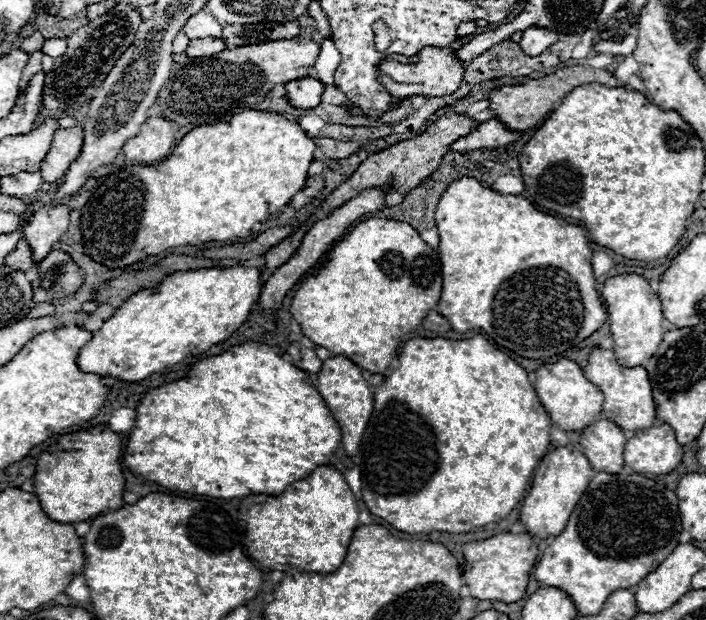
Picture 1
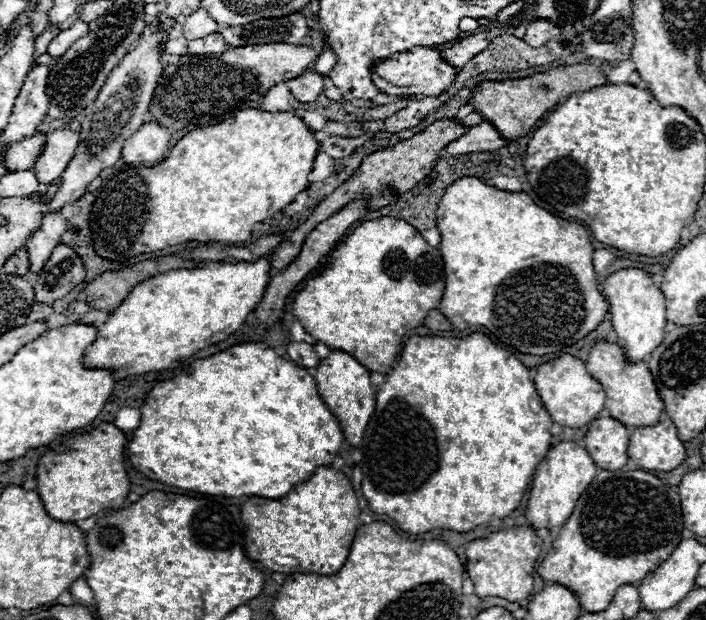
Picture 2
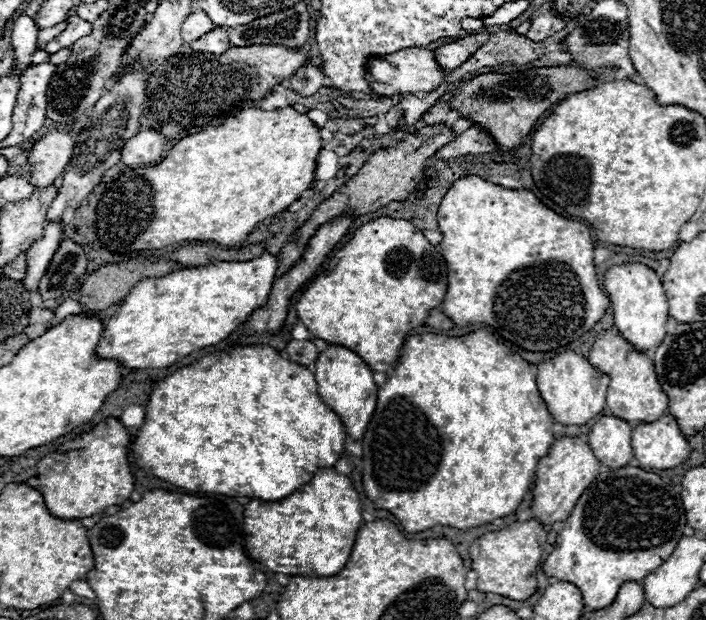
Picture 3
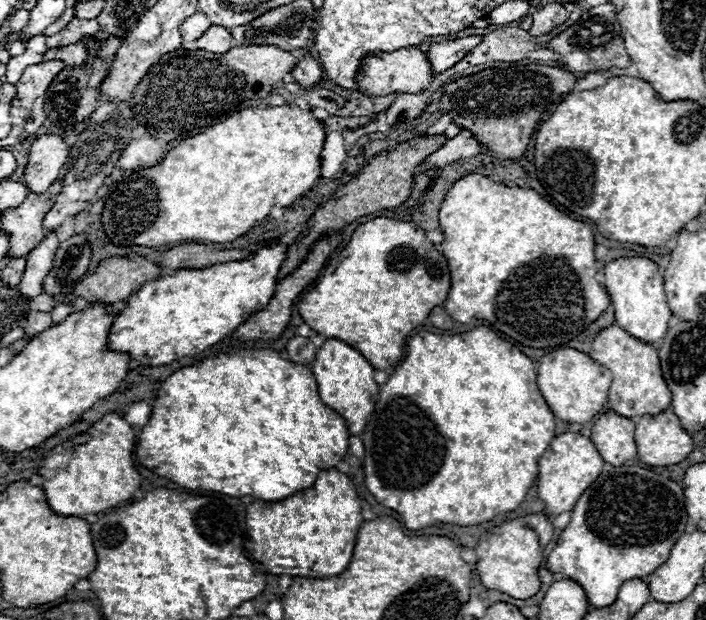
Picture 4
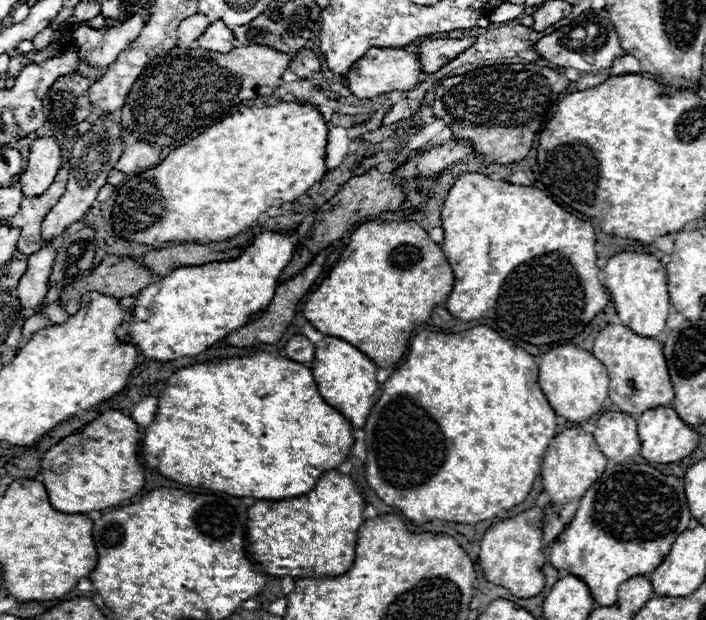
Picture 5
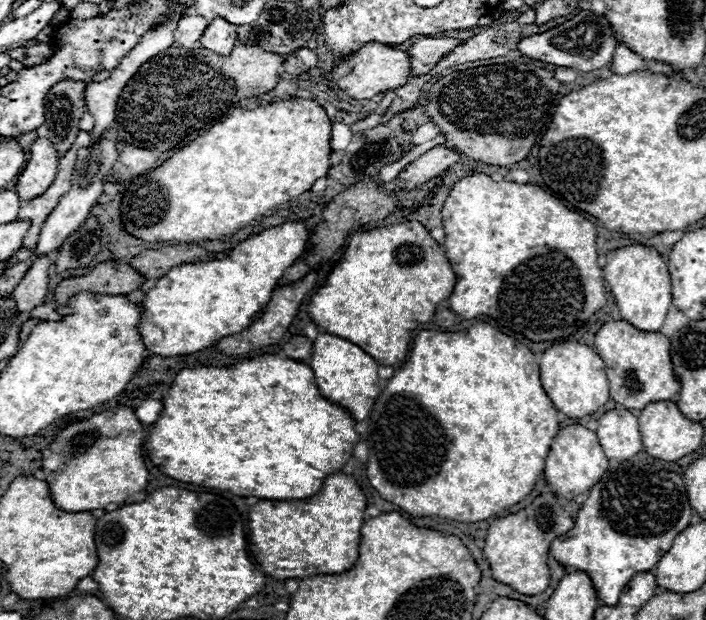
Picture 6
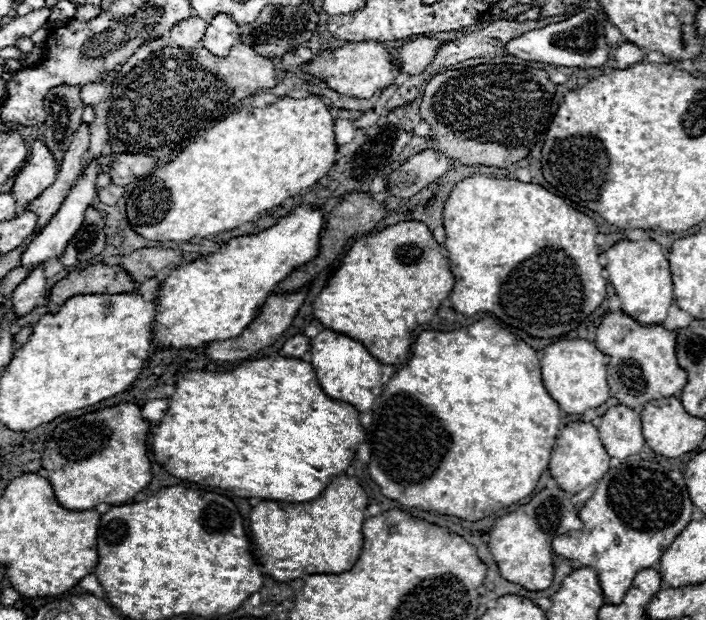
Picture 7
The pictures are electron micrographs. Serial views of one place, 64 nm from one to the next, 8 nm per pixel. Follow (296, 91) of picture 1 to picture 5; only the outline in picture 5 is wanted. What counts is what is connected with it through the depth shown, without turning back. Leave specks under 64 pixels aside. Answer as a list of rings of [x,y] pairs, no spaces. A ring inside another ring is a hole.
[[[302,48],[296,58],[290,62],[290,70],[298,76],[298,78],[310,78],[314,72],[320,72],[320,60],[312,50]]]

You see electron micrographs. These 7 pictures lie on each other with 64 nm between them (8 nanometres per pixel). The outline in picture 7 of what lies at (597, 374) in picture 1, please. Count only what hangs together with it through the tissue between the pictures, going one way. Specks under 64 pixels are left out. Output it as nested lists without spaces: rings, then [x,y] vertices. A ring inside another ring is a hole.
[[[622,312],[608,314],[604,322],[596,330],[596,348],[608,356],[608,386],[610,394],[624,402],[630,408],[644,406],[648,400],[658,400],[658,398],[670,398],[676,396],[684,384],[686,384],[686,372],[678,368],[676,362],[676,332],[668,332],[662,326],[640,326],[636,320]]]

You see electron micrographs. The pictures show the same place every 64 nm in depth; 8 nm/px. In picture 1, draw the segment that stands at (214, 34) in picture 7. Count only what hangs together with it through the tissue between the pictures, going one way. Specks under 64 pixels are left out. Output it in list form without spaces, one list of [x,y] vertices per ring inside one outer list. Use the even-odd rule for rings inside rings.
[[[198,38],[198,40],[190,40],[186,56],[188,58],[200,58],[200,56],[214,56],[218,52],[222,52],[226,46],[222,44],[220,38]]]

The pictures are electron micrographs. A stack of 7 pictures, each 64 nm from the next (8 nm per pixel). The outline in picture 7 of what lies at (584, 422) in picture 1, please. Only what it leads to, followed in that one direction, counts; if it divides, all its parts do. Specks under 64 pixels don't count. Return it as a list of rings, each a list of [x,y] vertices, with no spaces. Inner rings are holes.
[[[562,340],[544,350],[542,356],[542,380],[548,394],[558,402],[566,414],[584,414],[590,408],[598,408],[610,398],[606,382],[606,356],[586,340]]]

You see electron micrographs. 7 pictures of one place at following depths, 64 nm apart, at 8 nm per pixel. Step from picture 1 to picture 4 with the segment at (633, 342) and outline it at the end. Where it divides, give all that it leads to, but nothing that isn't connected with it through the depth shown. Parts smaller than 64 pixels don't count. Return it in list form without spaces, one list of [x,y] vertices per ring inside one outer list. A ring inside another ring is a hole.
[[[618,258],[604,266],[604,288],[612,298],[616,324],[634,336],[640,342],[656,344],[664,338],[668,330],[668,320],[672,316],[666,292],[664,278],[658,272],[658,266],[646,258]]]

